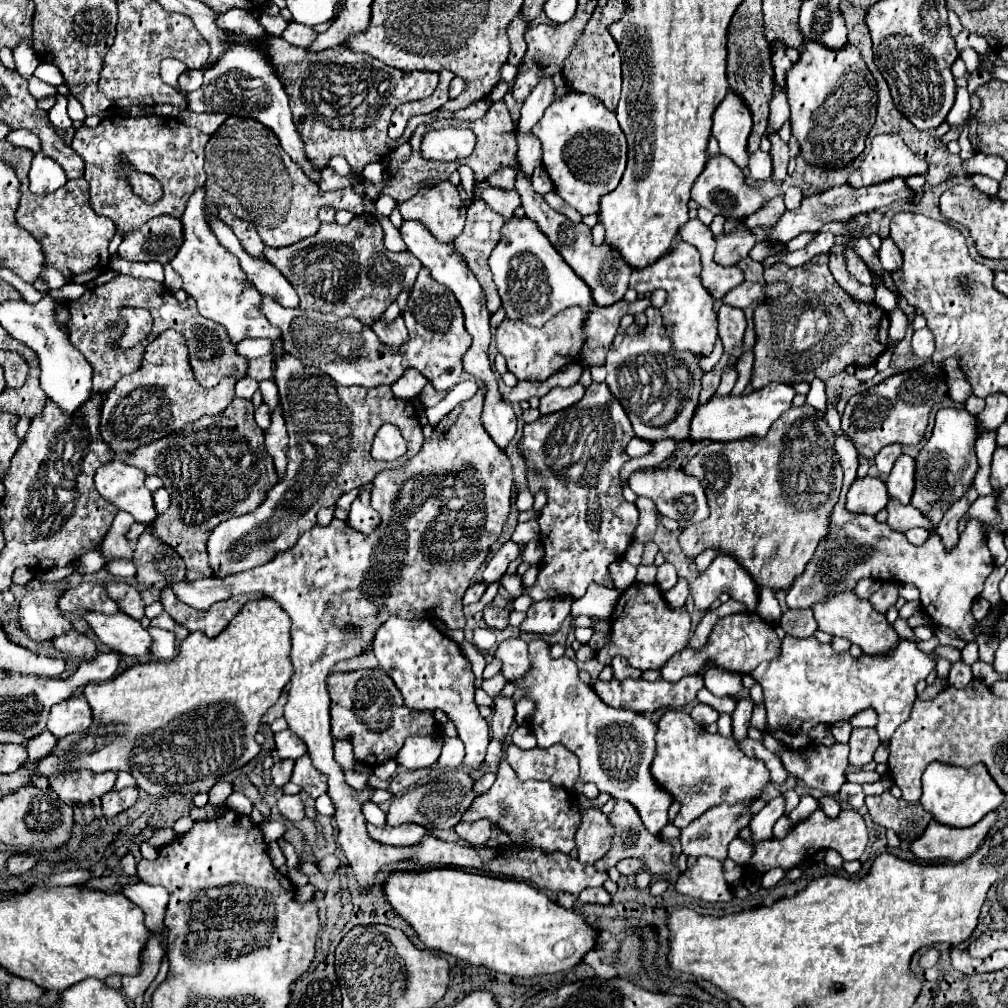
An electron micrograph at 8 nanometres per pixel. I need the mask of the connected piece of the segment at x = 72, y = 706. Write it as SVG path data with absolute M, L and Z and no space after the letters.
M86 698L66 700L62 704L56 704L48 718L48 730L56 738L64 738L74 732L84 732L92 724L92 710Z

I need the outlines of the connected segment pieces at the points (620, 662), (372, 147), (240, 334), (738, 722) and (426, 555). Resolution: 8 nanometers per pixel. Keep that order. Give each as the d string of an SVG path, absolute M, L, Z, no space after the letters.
M616 656L616 660L612 660L612 670L614 670L614 678L618 678L618 680L624 680L624 678L640 678L640 670L636 670L636 668L632 668L630 664L628 664L628 660L624 660L622 656Z
M266 34L260 48L264 50L270 64L280 74L280 78L286 86L294 122L306 142L306 154L316 168L326 168L332 156L344 156L352 170L362 170L366 164L370 164L374 160L380 162L386 154L397 147L396 141L391 140L386 132L388 124L390 124L390 116L396 110L396 106L430 96L438 84L438 72L412 72L412 74L402 72L402 70L384 66L382 62L378 62L366 54L352 52L344 46L336 46L336 48L330 48L324 52L308 52L304 48L296 48L296 46L288 44L286 40L282 40L278 36Z
M206 186L196 188L196 192L190 196L184 216L180 218L184 224L184 244L178 250L176 258L170 262L172 268L182 276L184 290L188 296L192 296L198 304L198 312L204 318L214 320L216 324L222 324L228 332L228 338L238 344L244 338L262 336L272 340L272 358L280 358L284 352L280 340L280 330L268 322L268 318L260 312L260 292L256 286L248 280L246 272L240 268L236 256L232 256L212 234L206 218L204 218L204 196Z
M746 696L746 698L740 698L734 712L732 712L732 726L734 726L734 740L742 740L746 738L746 730L748 730L748 724L750 724L750 716L752 716L752 698Z
M480 386L478 392L476 392L470 400L466 400L466 402L460 404L460 406L456 406L454 412L450 412L446 418L440 420L440 424L434 428L432 438L424 442L422 450L420 450L414 458L408 458L404 464L400 464L400 466L396 466L396 468L388 468L388 470L380 472L380 474L374 478L372 504L374 504L376 510L380 510L380 514L382 514L382 524L380 524L372 534L364 536L364 534L352 530L348 524L344 524L344 522L340 522L340 520L334 518L328 528L314 526L312 530L304 532L292 550L278 554L274 560L270 560L270 562L264 564L264 566L256 566L256 568L252 568L252 570L246 570L246 572L228 576L228 578L214 578L214 576L210 576L210 578L200 578L200 580L192 580L192 582L182 580L182 582L176 582L176 584L170 584L174 596L176 596L180 602L184 602L184 604L188 604L188 606L192 606L192 608L196 608L196 610L208 610L208 608L212 608L212 604L216 604L216 602L220 602L220 600L226 600L226 598L230 598L230 596L236 596L236 594L262 592L264 596L270 596L272 600L276 600L276 602L290 614L290 620L292 620L292 664L294 664L294 676L292 676L292 680L290 680L288 702L286 702L286 706L284 706L284 718L286 718L290 730L292 730L294 734L298 734L298 736L306 742L308 754L310 754L310 758L312 758L312 764L314 764L320 772L324 772L324 774L328 776L328 786L330 786L330 788L328 788L328 794L330 794L332 802L336 804L336 814L334 814L334 816L336 816L336 824L338 824L338 844L342 846L344 856L348 858L348 866L352 868L352 872L354 872L354 876L356 876L360 888L364 888L364 890L370 890L370 888L376 884L376 874L382 870L384 864L390 864L390 862L404 862L404 860L416 862L418 866L454 866L454 868L474 868L474 870L482 870L482 872L488 870L488 862L490 862L490 874L498 874L498 876L506 876L506 878L514 878L514 880L524 880L524 882L528 882L528 884L532 884L532 886L536 886L536 888L542 888L542 890L570 892L570 894L578 894L578 892L582 892L584 888L590 888L590 886L602 886L602 884L608 880L608 874L606 874L606 872L598 872L594 866L584 866L584 864L580 864L574 856L562 854L562 852L544 854L544 852L538 852L538 850L526 850L526 848L518 848L518 846L498 846L498 848L490 848L490 850L488 850L488 848L478 848L478 852L476 852L476 848L472 848L472 846L462 846L462 844L456 844L456 842L444 842L444 840L434 838L434 836L430 836L430 834L424 836L422 842L418 842L418 844L414 844L414 846L410 846L410 848L396 848L396 846L378 844L378 842L374 842L374 840L366 834L366 820L364 820L362 810L360 810L360 806L366 802L366 794L372 794L374 788L372 788L372 790L362 790L362 792L352 790L352 788L344 782L344 772L342 772L340 764L334 760L334 750L332 750L332 748L334 748L334 740L332 740L332 734L330 734L330 694L328 694L328 686L326 686L326 676L330 674L332 666L338 664L340 660L348 660L348 658L354 658L354 656L360 656L362 652L366 652L368 646L372 644L372 636L376 636L376 628L380 628L380 624L384 624L384 620L388 620L390 616L402 616L402 618L438 618L438 620L442 620L444 624L448 624L448 628L464 628L464 622L466 622L466 620L464 620L464 612L462 612L462 596L464 596L466 588L470 586L474 572L476 572L476 570L480 568L480 564L486 560L486 554L488 554L492 542L494 542L494 540L500 536L500 532L502 532L504 520L506 520L506 516L508 516L508 512L510 512L510 494L512 494L512 486L514 486L514 480L512 480L512 464L510 464L508 456L504 454L504 450L500 450L500 448L494 444L494 440L490 440L488 432L486 432L484 426L482 426L480 414L482 414L484 406L484 396L486 396L486 388Z

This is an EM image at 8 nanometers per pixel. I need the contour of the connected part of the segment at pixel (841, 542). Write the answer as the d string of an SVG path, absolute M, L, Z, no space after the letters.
M844 436L836 438L836 448L842 458L840 464L844 470L844 486L842 486L840 500L832 512L832 530L818 546L806 570L790 586L788 596L786 596L788 608L810 608L814 602L822 600L826 594L842 592L844 588L854 588L860 578L874 578L882 582L888 582L888 580L910 582L920 591L920 604L924 606L922 608L930 612L932 622L936 626L952 628L966 642L976 640L981 651L979 659L992 664L999 639L989 634L974 636L972 628L976 620L970 612L972 602L980 596L988 574L994 570L994 560L986 546L986 534L982 530L982 524L968 522L966 530L960 534L956 548L948 550L944 548L936 532L932 532L930 538L922 546L914 546L906 540L904 534L888 528L888 524L878 522L874 516L848 512L844 506L844 500L846 500L848 488L856 480L856 470L860 462L858 462L858 452L854 444L848 442Z

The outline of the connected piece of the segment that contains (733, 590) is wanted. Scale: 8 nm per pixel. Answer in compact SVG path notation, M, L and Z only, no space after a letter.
M718 554L690 584L690 594L700 610L708 610L722 592L728 592L730 598L742 602L750 612L758 604L758 588L752 582L752 576L728 554Z

